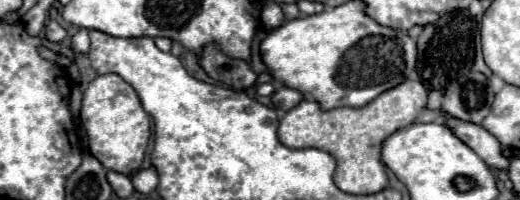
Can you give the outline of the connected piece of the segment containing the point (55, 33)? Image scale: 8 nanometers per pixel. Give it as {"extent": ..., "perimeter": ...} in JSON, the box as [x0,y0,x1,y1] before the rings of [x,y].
{"extent":[45,20,67,42],"perimeter":[[[51,20],[49,26],[45,28],[45,36],[47,36],[49,42],[61,42],[61,40],[65,40],[67,32],[65,32],[65,30],[55,22],[55,20]]]}

